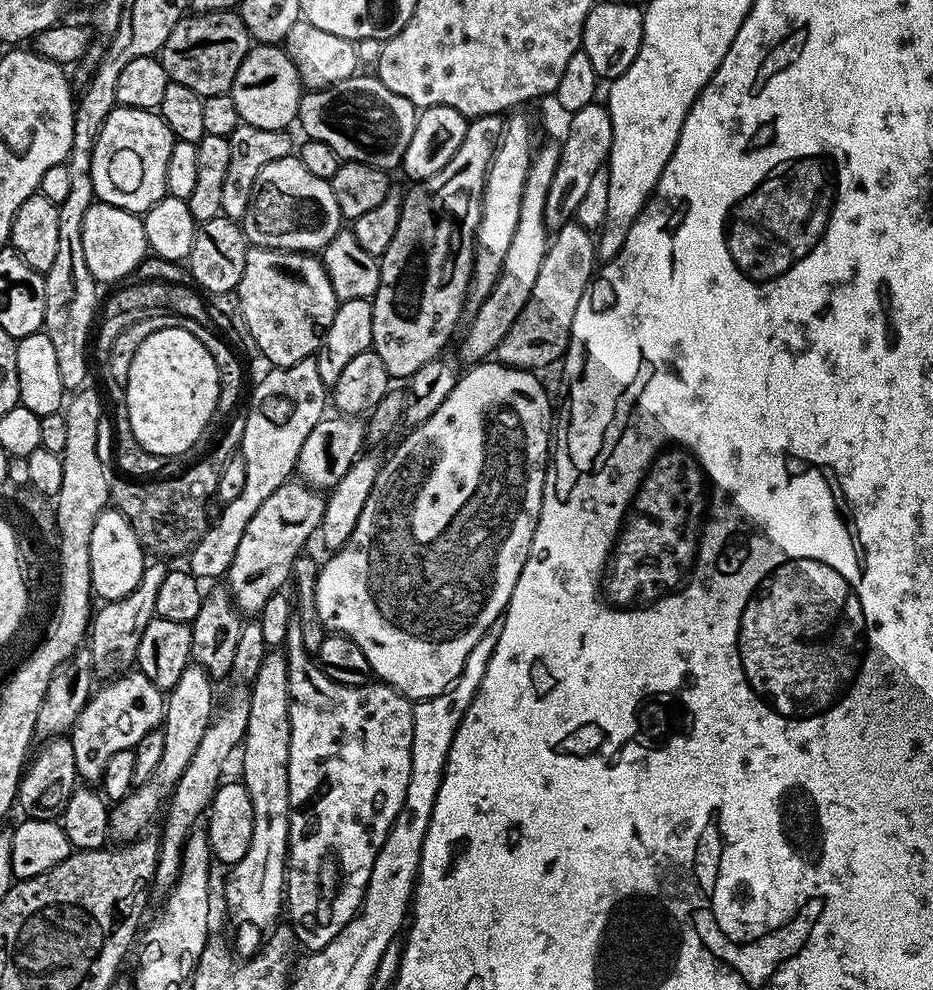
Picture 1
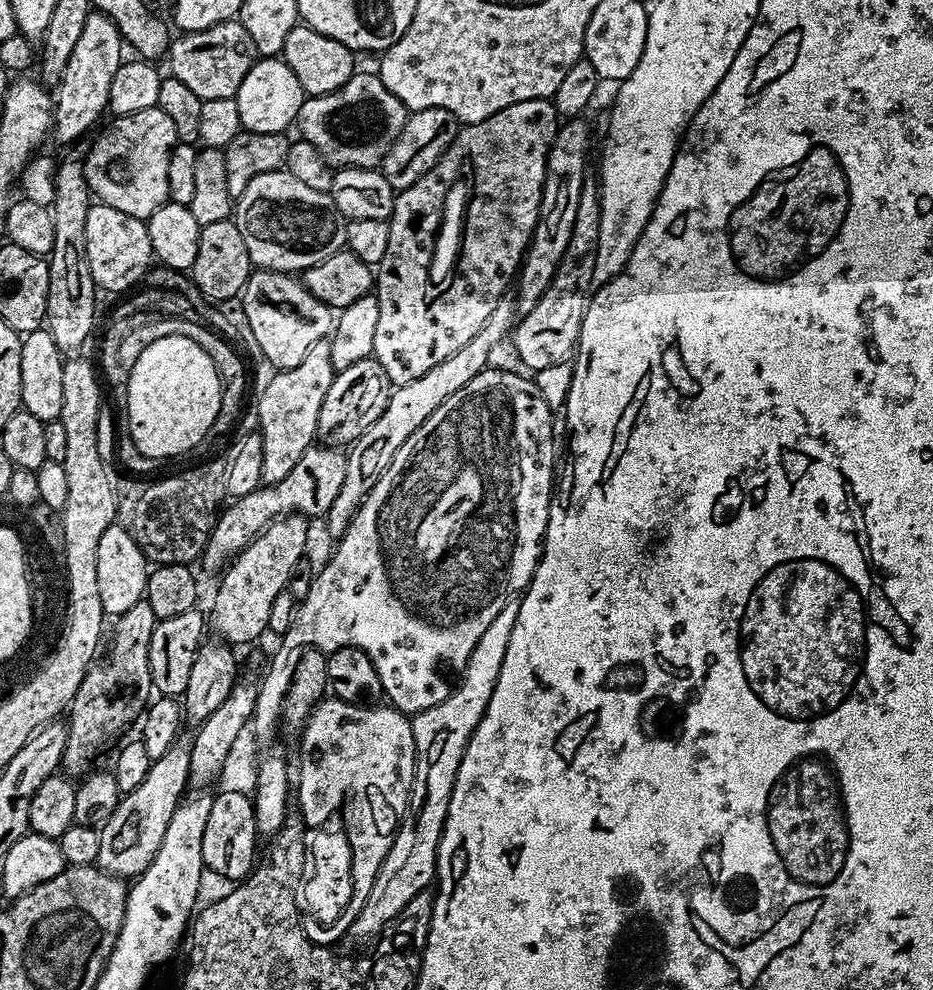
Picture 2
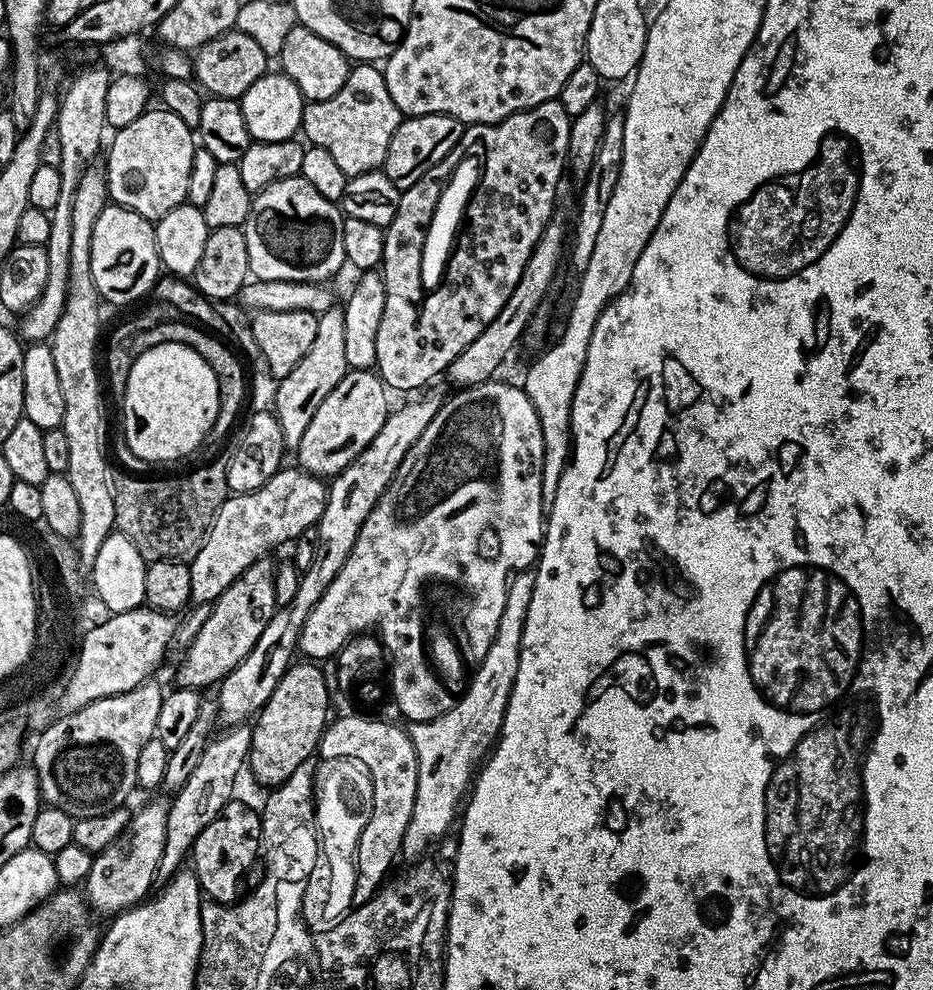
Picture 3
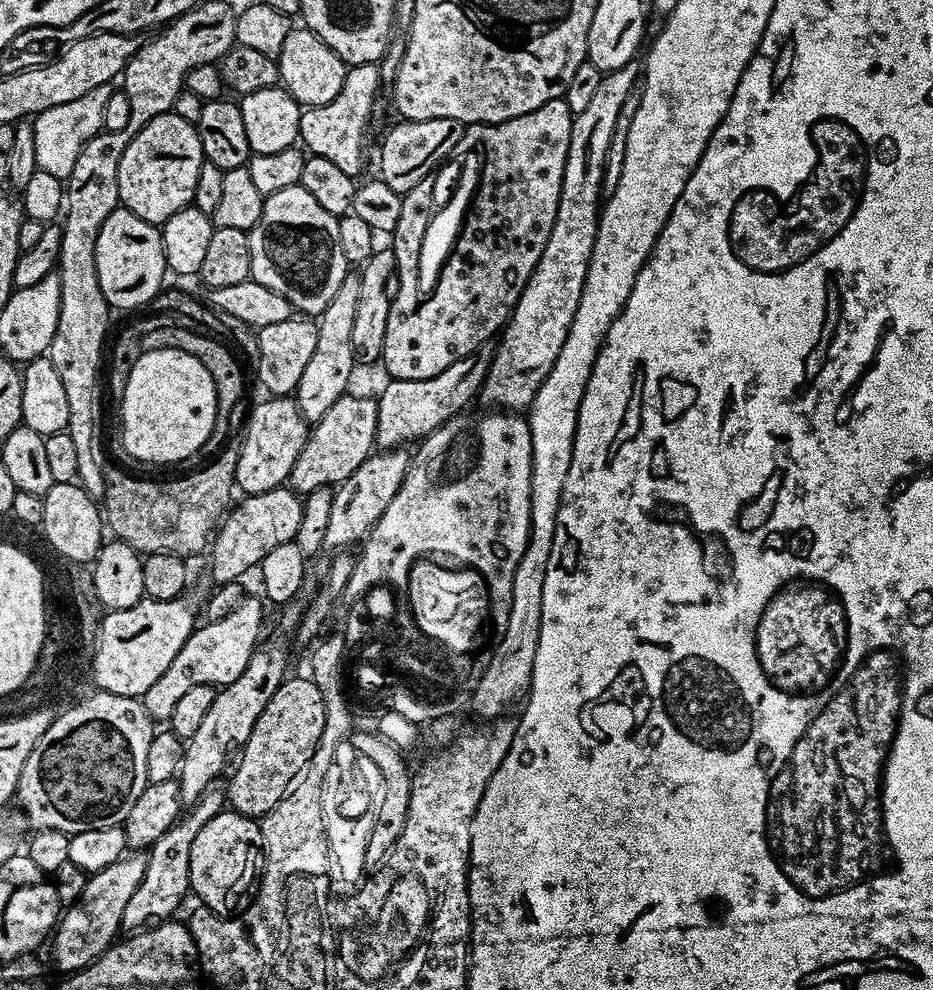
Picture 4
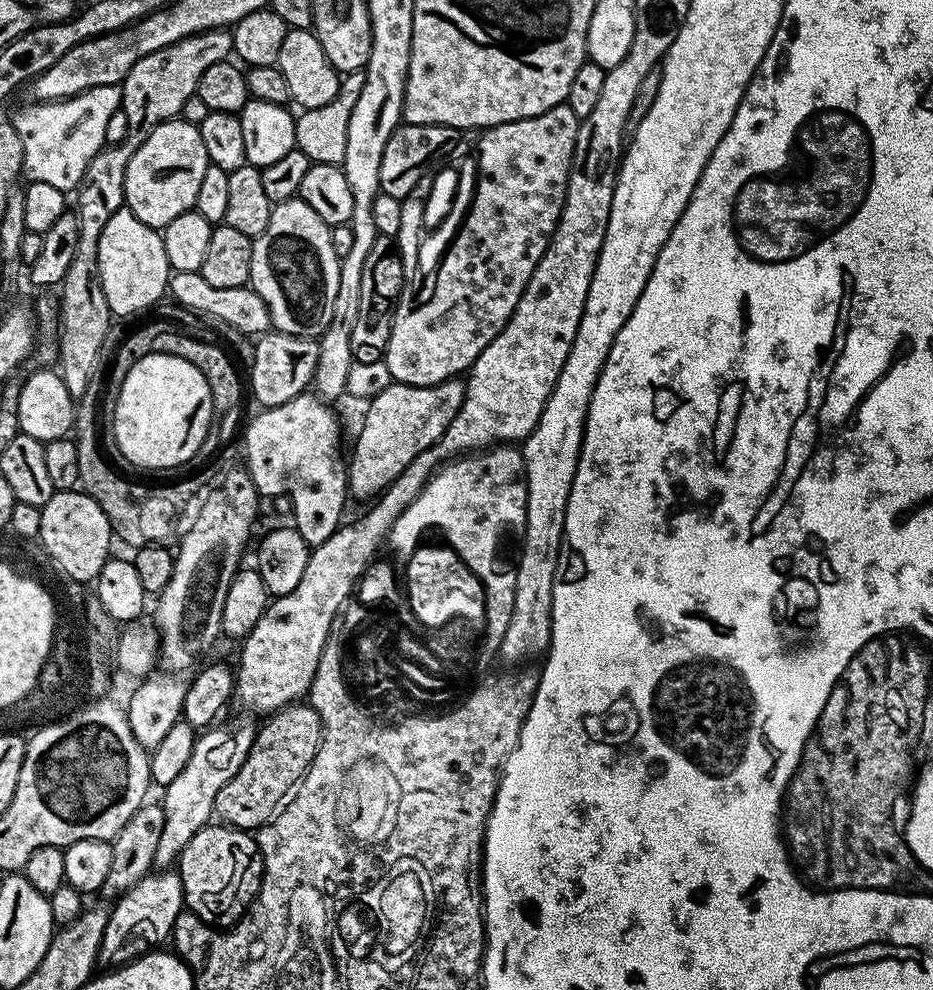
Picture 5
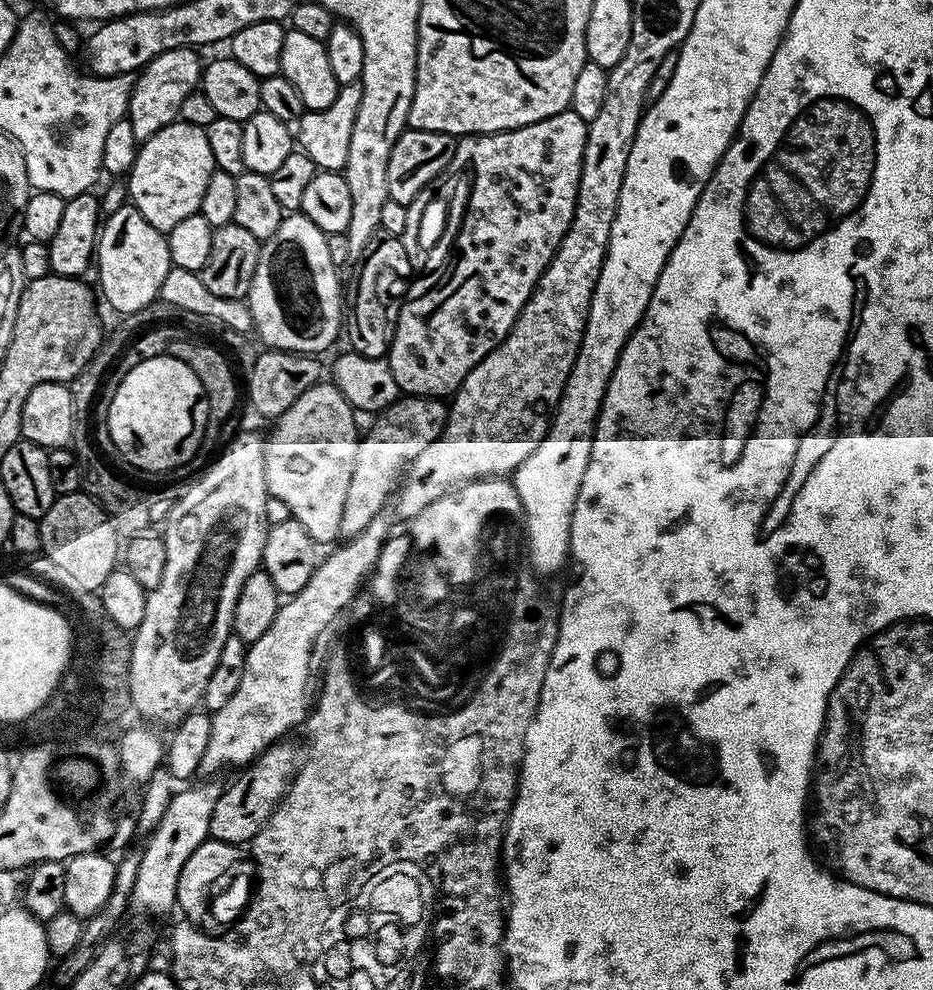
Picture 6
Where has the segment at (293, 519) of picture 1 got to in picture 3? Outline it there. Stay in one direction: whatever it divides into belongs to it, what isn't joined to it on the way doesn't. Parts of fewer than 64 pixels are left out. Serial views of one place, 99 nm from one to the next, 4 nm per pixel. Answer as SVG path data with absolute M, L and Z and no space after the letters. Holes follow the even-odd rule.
M261 558L254 562L211 605L212 613L205 615L201 630L183 653L184 661L176 672L175 683L179 687L205 690L210 684L219 685L224 676L230 674L246 654L250 654L254 642L258 642L262 630L266 630L266 622L270 622L278 607L274 598L276 570L270 561Z

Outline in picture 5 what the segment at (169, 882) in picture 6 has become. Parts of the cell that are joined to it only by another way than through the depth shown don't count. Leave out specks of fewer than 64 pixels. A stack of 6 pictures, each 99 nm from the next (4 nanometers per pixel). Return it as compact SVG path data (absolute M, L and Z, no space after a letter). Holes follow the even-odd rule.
M244 720L233 728L212 726L201 731L196 738L194 754L190 754L190 762L186 762L186 770L174 778L163 789L164 813L166 826L162 829L162 839L158 841L158 854L155 867L168 870L179 861L182 850L198 830L202 830L213 819L216 810L218 790L242 770L242 762L246 762L246 754L250 754L250 746L254 742L258 728L254 723Z

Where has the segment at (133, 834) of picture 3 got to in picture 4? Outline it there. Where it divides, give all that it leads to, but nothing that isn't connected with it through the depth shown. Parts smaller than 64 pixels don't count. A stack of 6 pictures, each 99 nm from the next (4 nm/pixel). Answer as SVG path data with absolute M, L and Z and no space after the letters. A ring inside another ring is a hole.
M125 854L110 866L89 875L86 890L82 890L76 903L61 915L50 940L52 960L57 970L64 972L60 974L82 971L112 947L121 931L122 914L134 890L138 890L138 882L142 882L145 870L146 859L143 855Z

